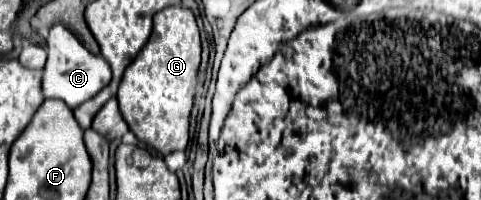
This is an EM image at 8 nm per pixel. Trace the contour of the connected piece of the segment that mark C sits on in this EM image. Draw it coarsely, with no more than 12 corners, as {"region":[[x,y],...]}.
{"region":[[65,27],[47,35],[43,95],[71,109],[111,81],[111,67]]}

